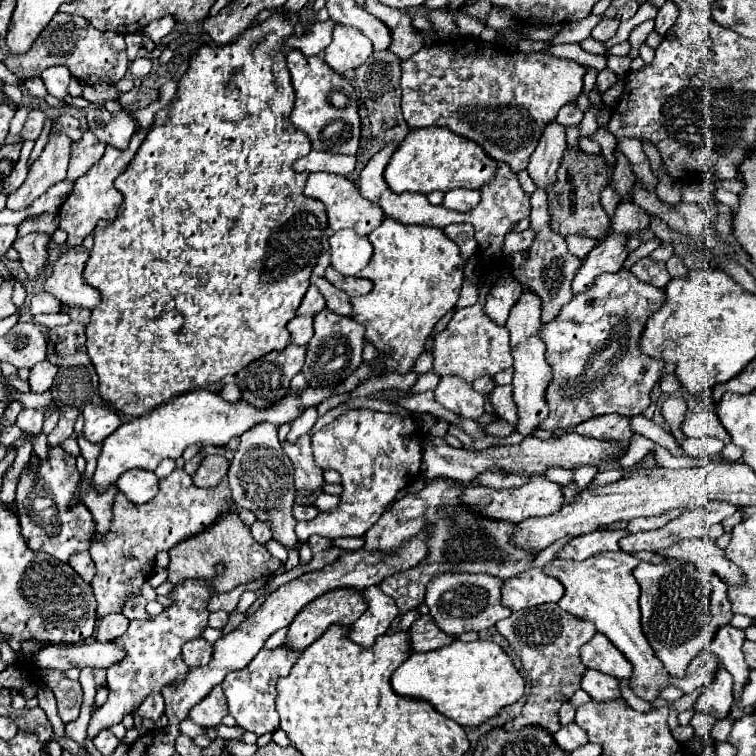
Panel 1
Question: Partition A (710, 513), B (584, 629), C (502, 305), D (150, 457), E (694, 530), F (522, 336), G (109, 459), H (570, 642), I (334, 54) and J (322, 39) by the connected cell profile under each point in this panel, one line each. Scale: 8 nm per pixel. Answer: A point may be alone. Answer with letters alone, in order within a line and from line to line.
A E
B H
C
D G
F
I
J

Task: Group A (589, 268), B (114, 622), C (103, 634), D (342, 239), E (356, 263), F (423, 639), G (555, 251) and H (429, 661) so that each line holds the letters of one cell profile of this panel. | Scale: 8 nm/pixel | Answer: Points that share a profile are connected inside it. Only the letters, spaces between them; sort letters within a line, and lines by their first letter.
A
B C
D E
F
G
H

